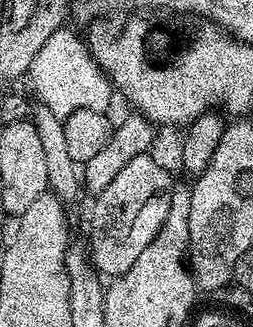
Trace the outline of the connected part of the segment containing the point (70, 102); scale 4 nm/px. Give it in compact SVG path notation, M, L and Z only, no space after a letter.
M70 28L56 30L39 48L39 56L31 64L28 77L33 78L37 85L37 102L47 107L55 116L65 119L71 116L71 112L79 112L79 108L91 108L100 114L106 113L110 108L109 101L115 95L114 87L111 85L105 73L97 67L92 54L89 53L86 43Z

